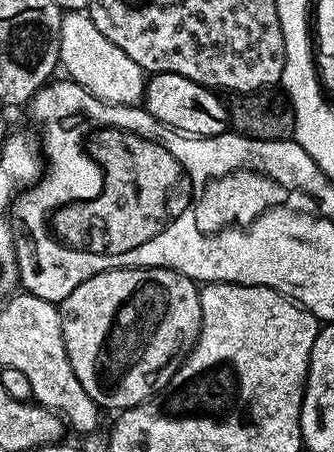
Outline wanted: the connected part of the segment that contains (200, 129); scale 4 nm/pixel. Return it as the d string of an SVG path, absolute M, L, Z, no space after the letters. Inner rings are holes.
M164 72L163 74L150 74L146 80L144 95L144 109L158 122L163 122L170 129L180 134L188 134L200 138L211 138L217 134L227 133L230 126L230 112L225 101L221 102L219 95L208 86L201 86L179 74Z

